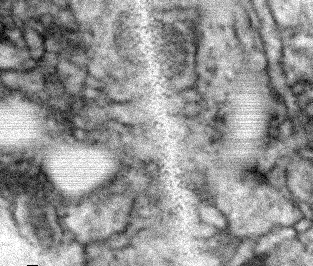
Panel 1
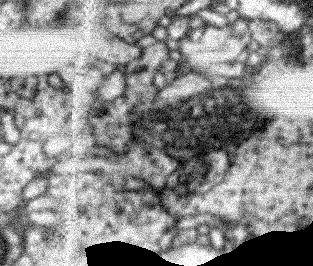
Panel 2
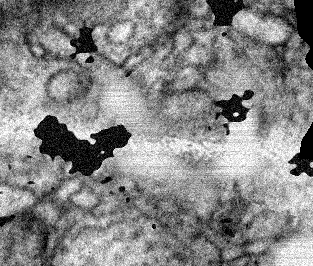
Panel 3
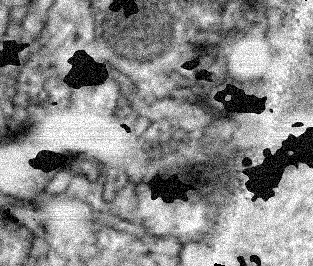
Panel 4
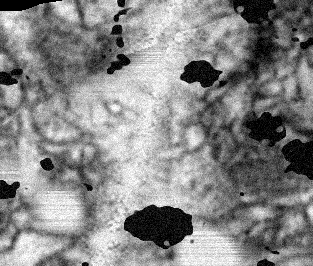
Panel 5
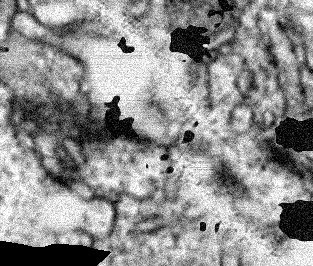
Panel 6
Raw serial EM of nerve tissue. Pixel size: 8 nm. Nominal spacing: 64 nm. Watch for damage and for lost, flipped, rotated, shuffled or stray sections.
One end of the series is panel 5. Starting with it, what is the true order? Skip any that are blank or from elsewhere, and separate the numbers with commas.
5, 3, 2, 1, 4, 6

